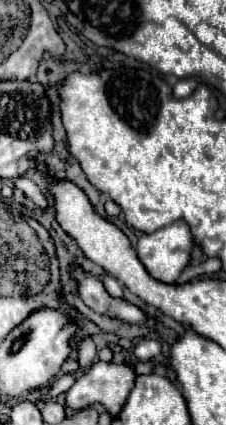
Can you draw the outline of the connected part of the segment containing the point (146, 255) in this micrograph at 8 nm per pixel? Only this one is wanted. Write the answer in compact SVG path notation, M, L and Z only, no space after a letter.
M174 221L164 229L142 235L136 245L136 253L154 279L162 283L174 283L188 267L192 247L194 237L188 223Z

